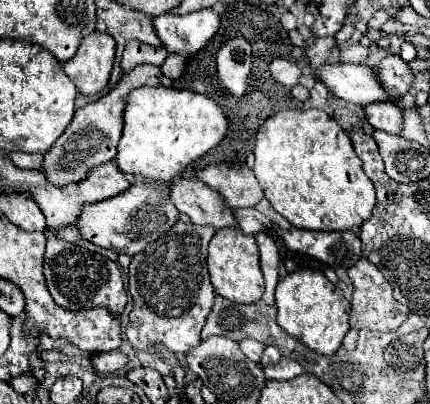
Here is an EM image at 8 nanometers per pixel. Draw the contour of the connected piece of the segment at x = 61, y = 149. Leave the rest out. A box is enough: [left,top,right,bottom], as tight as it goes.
[42,65,162,187]

